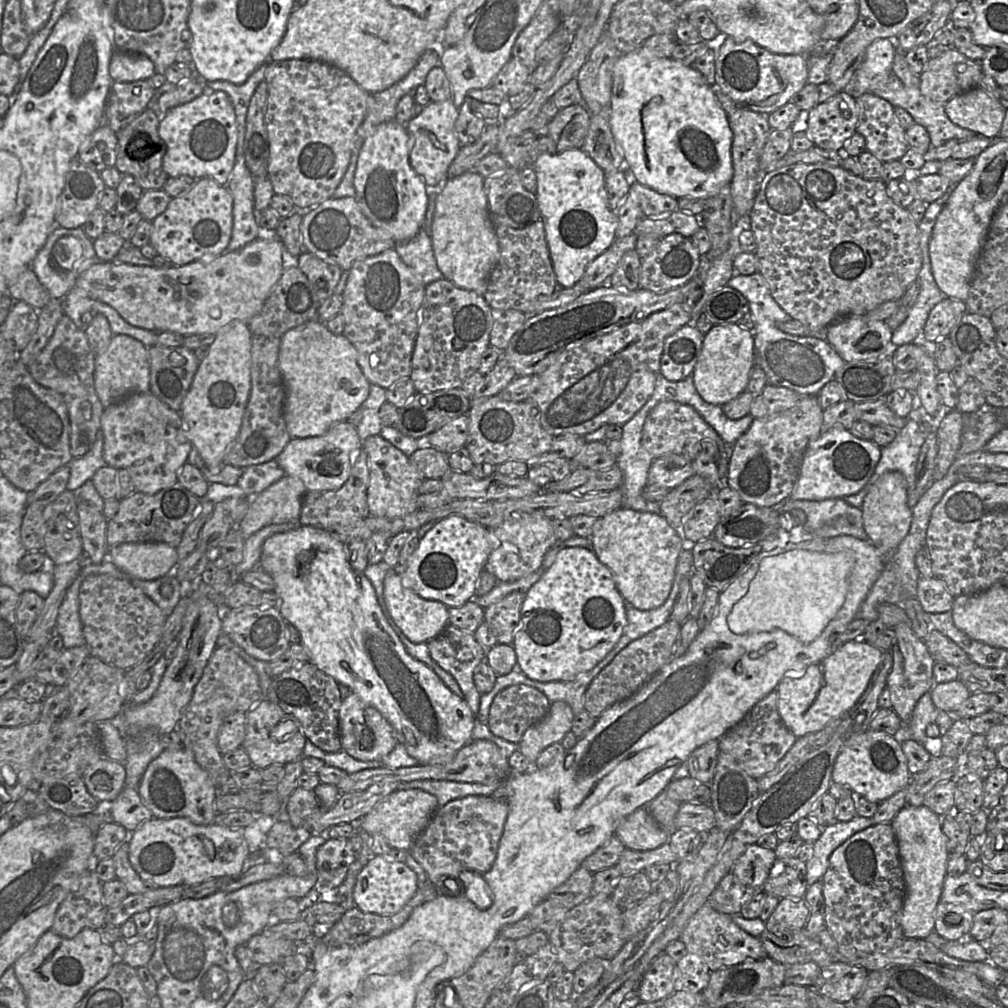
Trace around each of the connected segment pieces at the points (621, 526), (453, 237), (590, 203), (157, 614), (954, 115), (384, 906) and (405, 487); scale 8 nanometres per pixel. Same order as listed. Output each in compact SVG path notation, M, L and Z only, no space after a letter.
M619 508L597 518L590 540L593 552L610 569L616 588L626 603L642 611L664 604L673 586L679 554L686 542L680 530L673 528L662 514Z
M469 171L446 179L436 197L430 236L437 266L444 278L459 288L483 296L500 255L484 190L484 177Z
M567 149L555 154L540 154L532 165L537 176L535 193L546 241L558 286L573 287L583 276L586 267L607 250L616 239L618 217L608 206L606 174L583 149Z
M109 574L86 577L79 592L79 614L90 655L127 671L137 666L159 641L167 616L141 589Z
M979 87L952 97L944 107L954 124L988 138L999 135L1006 113L1001 99Z
M374 855L359 873L353 891L354 907L365 913L392 916L400 912L418 889L417 874L404 862Z
M380 435L363 440L362 449L367 454L369 466L368 515L398 518L416 511L418 509L417 491L424 478L412 465L409 456Z

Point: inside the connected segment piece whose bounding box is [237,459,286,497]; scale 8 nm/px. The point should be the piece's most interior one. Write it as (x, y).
(256, 478)

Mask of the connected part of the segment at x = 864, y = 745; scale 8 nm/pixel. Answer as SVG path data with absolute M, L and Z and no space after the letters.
M868 731L848 739L842 746L833 767L832 782L848 786L854 794L869 802L881 803L906 788L910 773L901 742L885 732Z

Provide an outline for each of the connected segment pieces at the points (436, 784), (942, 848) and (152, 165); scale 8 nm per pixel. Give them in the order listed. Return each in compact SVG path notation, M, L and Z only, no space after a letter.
M416 780L404 782L399 789L420 789L434 795L439 807L448 802L470 795L491 796L505 780L490 785L466 783L448 780Z
M906 805L891 821L899 849L906 885L901 928L905 938L925 939L935 926L935 911L947 875L947 837L941 828L941 817L924 806Z
M147 107L130 119L117 133L118 145L114 167L121 174L133 176L144 191L162 189L168 177L162 167L166 144L158 133L161 116L154 107Z

